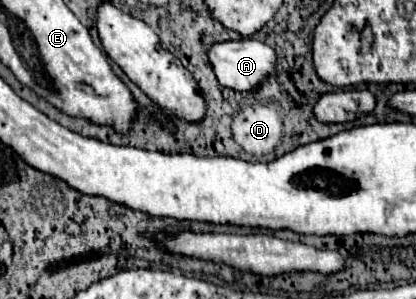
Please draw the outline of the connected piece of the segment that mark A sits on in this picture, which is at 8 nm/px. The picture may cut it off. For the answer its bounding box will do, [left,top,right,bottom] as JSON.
[209,39,277,91]

